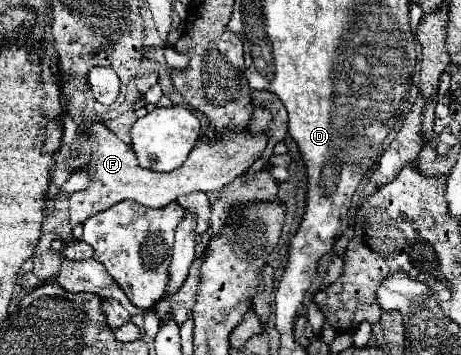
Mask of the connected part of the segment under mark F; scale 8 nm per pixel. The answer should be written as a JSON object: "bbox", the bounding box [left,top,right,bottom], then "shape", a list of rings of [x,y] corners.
{"bbox":[70,106,272,228],"shape":[[[258,106],[254,108],[254,116],[246,128],[234,128],[230,136],[224,134],[208,134],[202,136],[204,140],[198,140],[198,144],[192,148],[186,164],[172,172],[154,172],[138,166],[138,160],[134,156],[134,150],[124,144],[120,138],[114,136],[112,130],[108,130],[102,124],[94,124],[88,128],[84,140],[82,140],[82,154],[74,156],[70,166],[78,166],[92,174],[92,184],[70,196],[70,224],[72,228],[76,224],[84,224],[90,216],[122,202],[122,200],[134,200],[150,208],[164,208],[166,204],[174,202],[180,194],[190,194],[196,190],[202,192],[216,192],[222,186],[230,184],[236,176],[246,172],[264,152],[268,144],[266,128],[270,124],[272,116],[270,110]]]}

